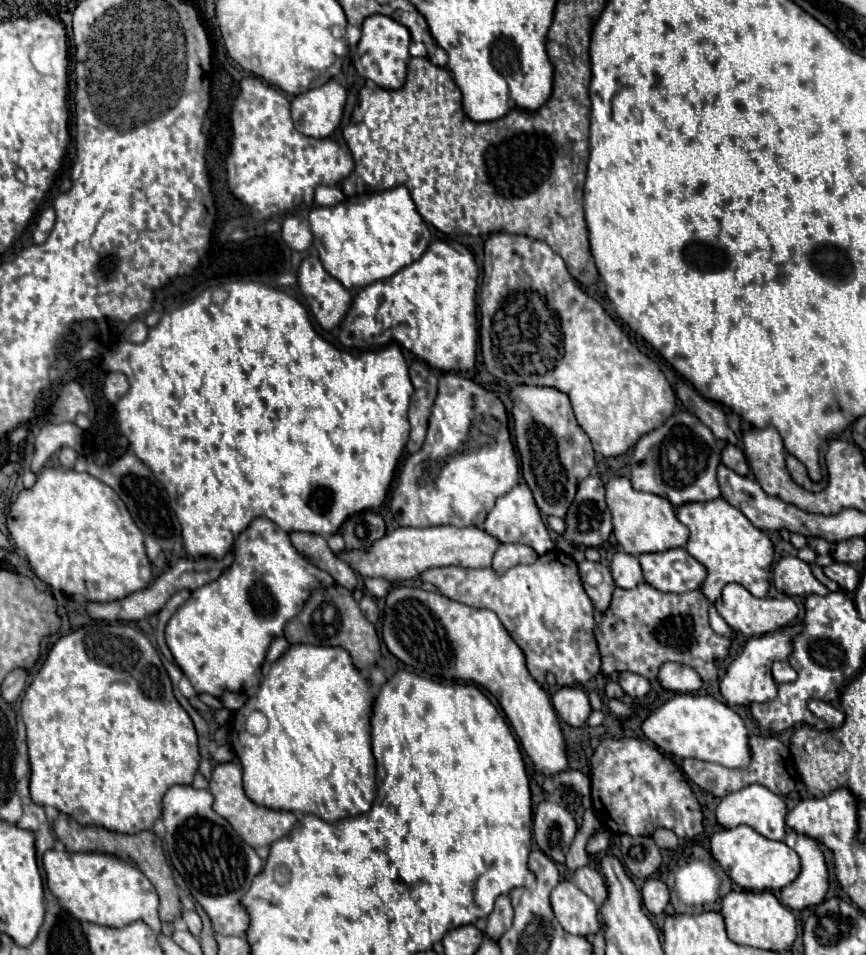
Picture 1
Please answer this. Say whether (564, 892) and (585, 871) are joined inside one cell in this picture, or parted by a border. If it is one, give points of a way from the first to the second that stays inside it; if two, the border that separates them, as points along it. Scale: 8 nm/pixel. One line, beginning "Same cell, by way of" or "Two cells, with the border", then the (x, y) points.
Two cells, with the border (570, 879), (584, 894), (592, 898), (599, 907)

